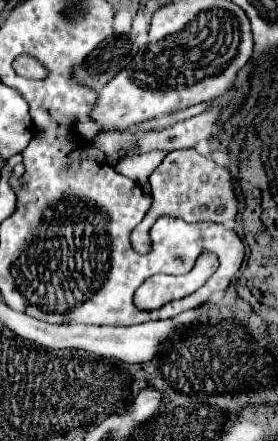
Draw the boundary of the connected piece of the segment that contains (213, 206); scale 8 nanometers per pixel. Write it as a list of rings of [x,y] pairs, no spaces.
[[[178,149],[166,155],[166,159],[152,171],[150,175],[152,183],[152,195],[154,201],[148,209],[148,215],[142,219],[142,223],[132,231],[132,243],[138,253],[146,254],[150,249],[148,231],[154,225],[154,219],[160,219],[164,215],[188,219],[192,223],[196,221],[214,221],[232,227],[240,209],[240,201],[234,191],[234,179],[228,169],[218,167],[214,161],[202,157],[194,149]]]

